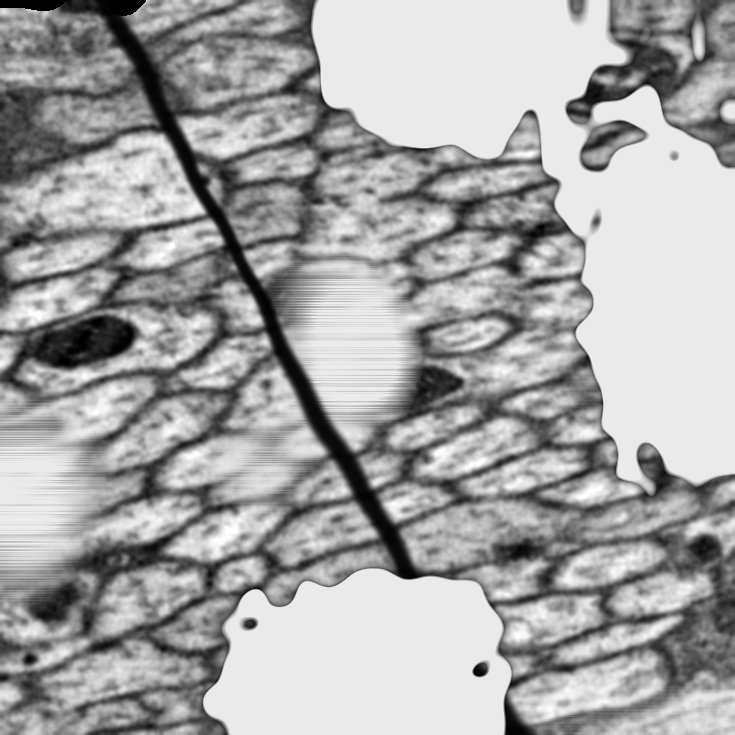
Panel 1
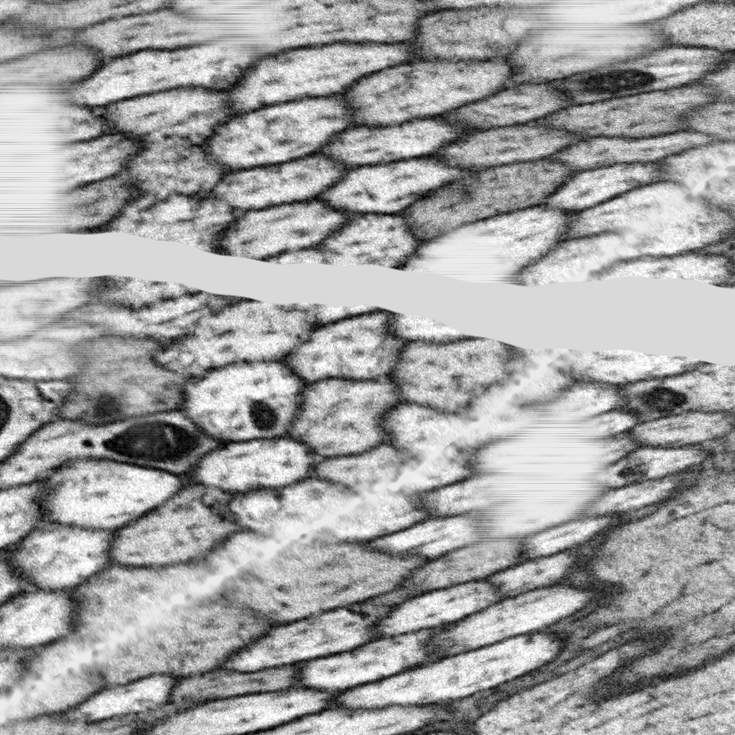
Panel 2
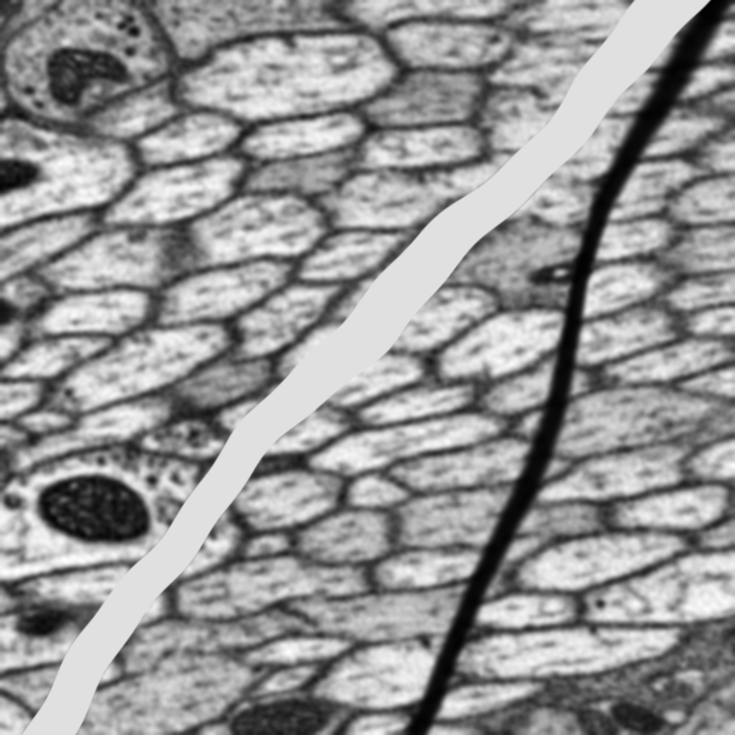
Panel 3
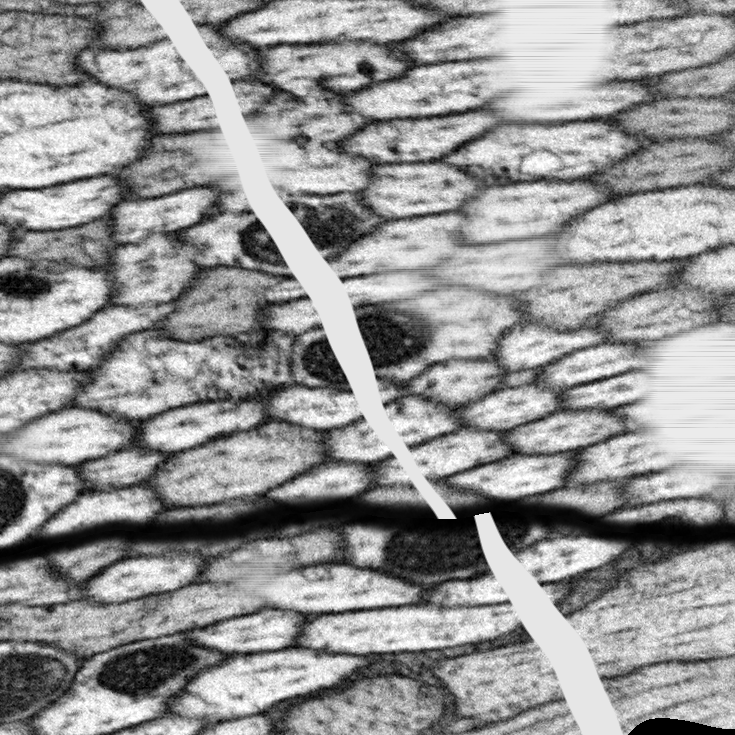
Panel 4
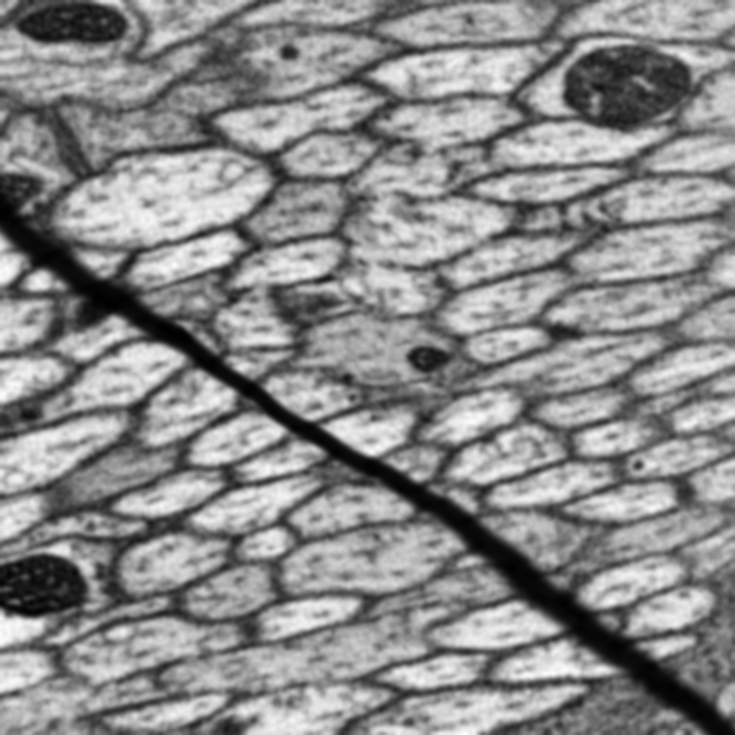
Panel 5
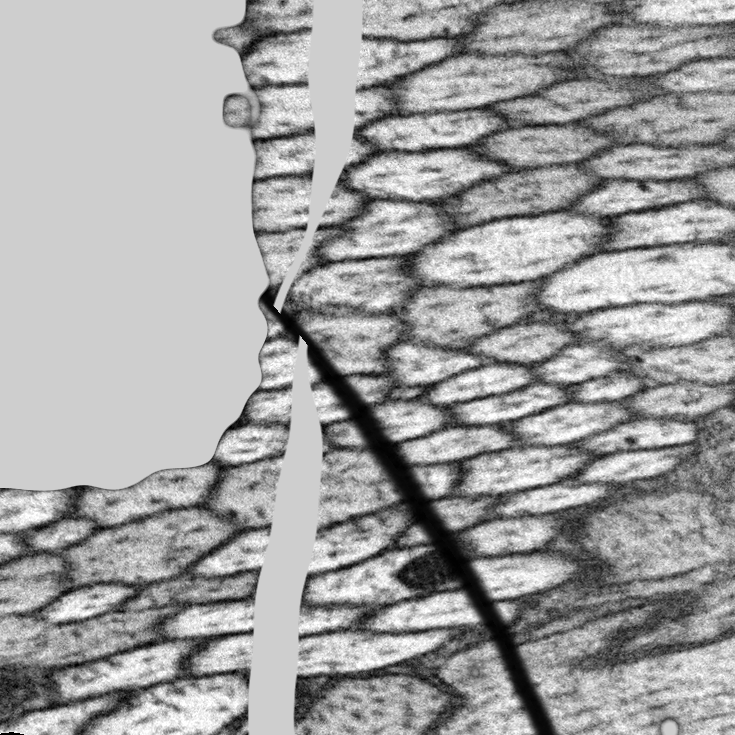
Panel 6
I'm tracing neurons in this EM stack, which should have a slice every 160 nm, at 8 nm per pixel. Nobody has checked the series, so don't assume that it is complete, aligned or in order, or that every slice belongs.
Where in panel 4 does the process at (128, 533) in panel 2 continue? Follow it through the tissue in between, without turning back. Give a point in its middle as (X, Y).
(245, 464)

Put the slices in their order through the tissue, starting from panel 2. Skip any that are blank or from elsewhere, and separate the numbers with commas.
2, 6, 4, 1, 5, 3

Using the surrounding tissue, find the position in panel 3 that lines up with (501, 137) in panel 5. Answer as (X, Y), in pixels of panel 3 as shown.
(579, 41)

